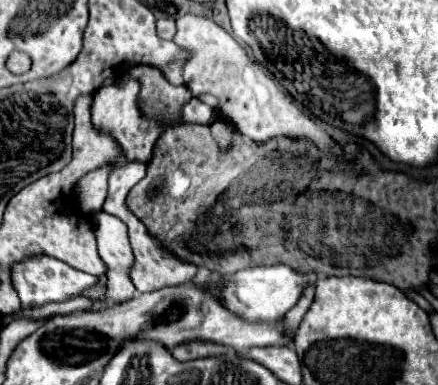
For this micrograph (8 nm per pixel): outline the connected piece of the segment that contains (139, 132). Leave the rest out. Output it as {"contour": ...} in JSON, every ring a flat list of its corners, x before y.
{"contour":[[128,81,124,87,116,87,116,85,102,87,100,91,96,91,92,99,92,125,96,125,98,131,104,131,116,137,116,143,120,145,120,151,126,161,148,163,152,157,152,147,160,137,160,133,164,131,164,125,140,115,136,97,138,97,138,83,134,81]]}

